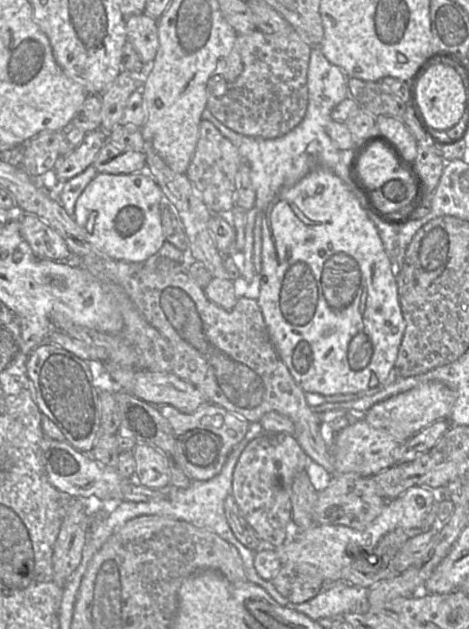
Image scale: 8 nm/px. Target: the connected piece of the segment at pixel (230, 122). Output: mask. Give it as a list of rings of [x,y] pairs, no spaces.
[[[258,29],[238,34],[237,47],[243,70],[234,82],[226,82],[220,75],[213,76],[212,93],[207,109],[226,127],[250,137],[277,139],[293,130],[303,120],[308,105],[307,72],[312,47],[302,41],[293,30],[287,34],[264,34]]]

